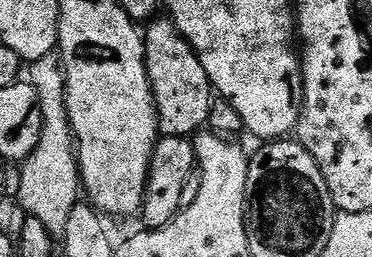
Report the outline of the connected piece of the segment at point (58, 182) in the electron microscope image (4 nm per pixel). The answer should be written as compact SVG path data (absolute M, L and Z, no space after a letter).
M50 54L32 61L27 68L27 80L37 95L37 105L41 111L41 133L35 150L20 165L22 177L16 201L28 217L39 219L49 233L55 238L61 238L65 235L69 214L79 202L81 178L73 127L69 125L65 101L65 71L61 68L60 59Z

